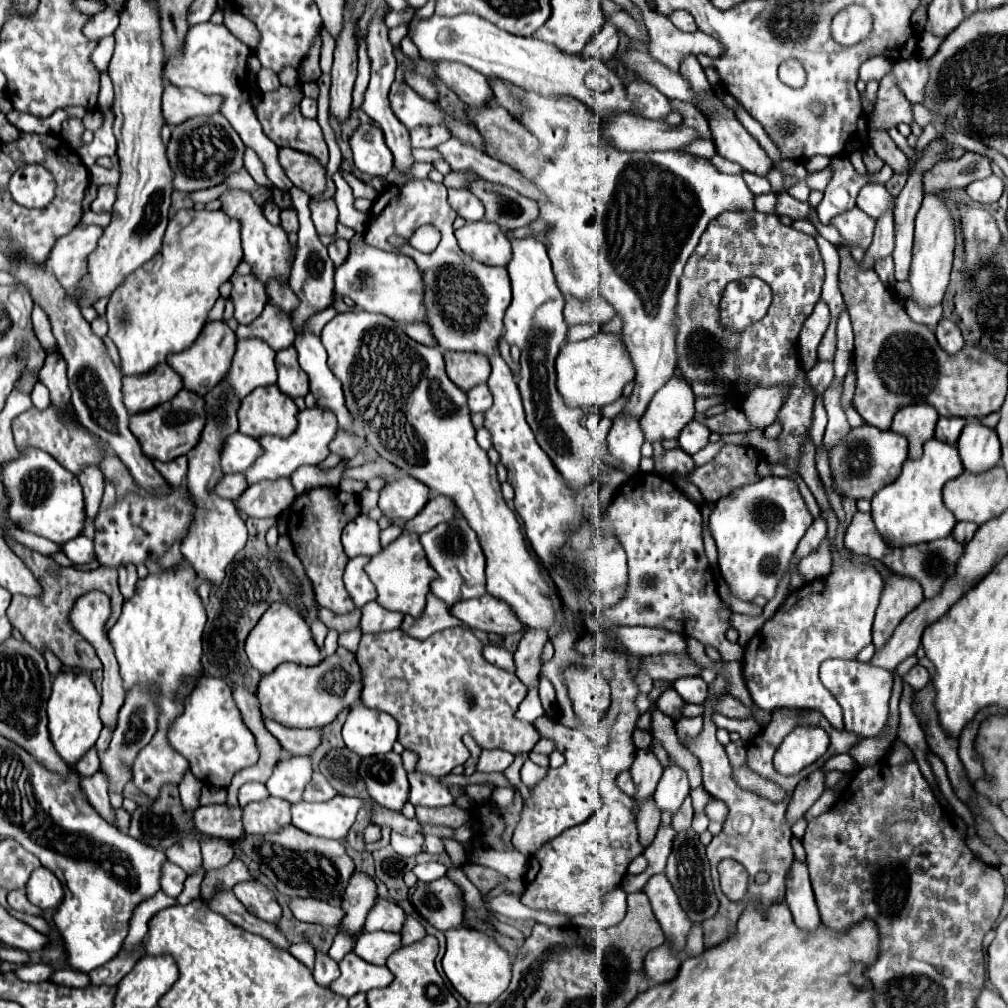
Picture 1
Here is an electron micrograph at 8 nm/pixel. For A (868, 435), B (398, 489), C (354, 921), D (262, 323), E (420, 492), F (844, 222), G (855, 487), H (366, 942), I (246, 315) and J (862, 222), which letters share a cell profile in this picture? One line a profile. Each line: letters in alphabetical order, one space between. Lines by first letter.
A G
B E
C
D
F J
H
I

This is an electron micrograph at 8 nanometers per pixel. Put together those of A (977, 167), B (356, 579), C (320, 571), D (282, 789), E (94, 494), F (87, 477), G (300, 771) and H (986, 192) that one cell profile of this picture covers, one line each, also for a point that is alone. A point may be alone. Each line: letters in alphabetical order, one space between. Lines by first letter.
A
B
C
D G
E F
H

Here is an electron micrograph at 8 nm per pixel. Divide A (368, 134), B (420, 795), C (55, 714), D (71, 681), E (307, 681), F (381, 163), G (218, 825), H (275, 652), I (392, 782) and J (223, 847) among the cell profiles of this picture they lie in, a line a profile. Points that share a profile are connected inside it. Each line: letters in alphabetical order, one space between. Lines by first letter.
A F
B
C D
E
G
H
I
J

